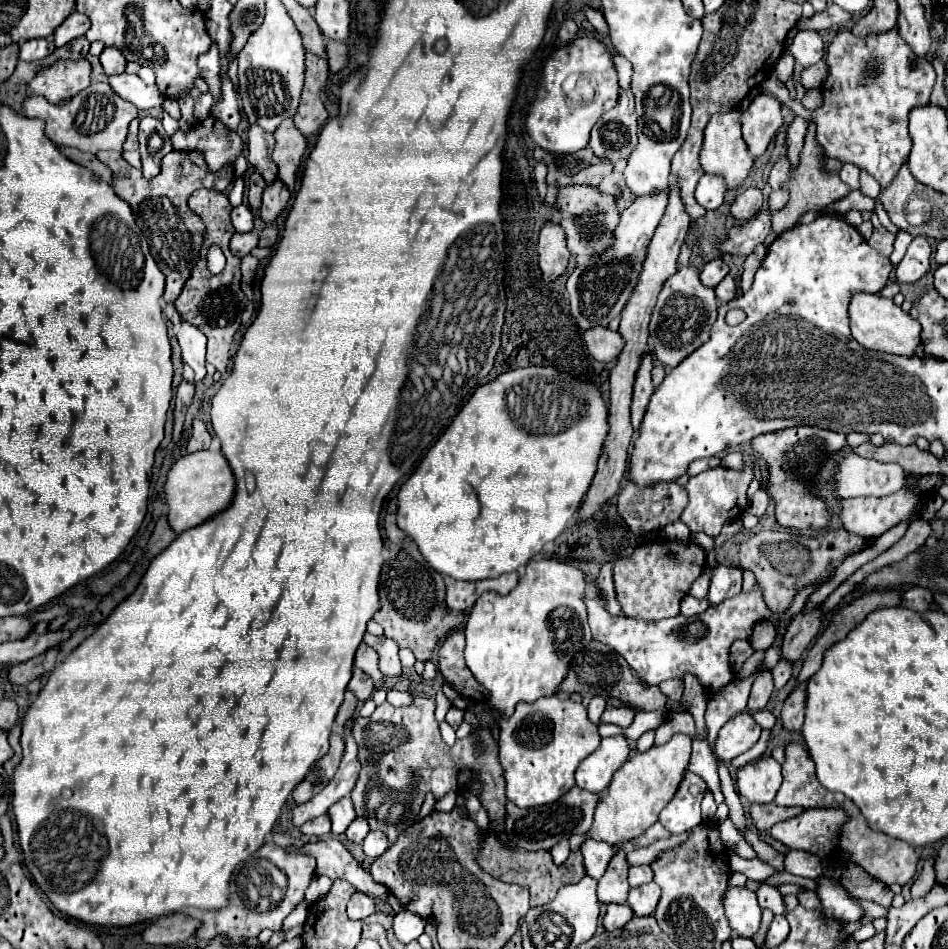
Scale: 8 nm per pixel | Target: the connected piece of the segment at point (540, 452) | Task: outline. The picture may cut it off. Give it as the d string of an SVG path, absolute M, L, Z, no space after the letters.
M529 366L505 372L497 376L493 382L483 384L475 390L475 394L469 398L469 402L461 408L461 412L455 416L451 426L445 430L445 434L429 448L417 470L407 478L407 482L401 486L397 500L397 524L399 528L413 538L423 558L441 574L447 574L455 580L485 580L495 578L505 572L513 572L519 566L527 564L535 554L541 552L541 546L547 542L553 542L573 520L573 514L581 506L581 498L587 494L589 484L595 476L597 462L601 458L603 442L609 434L609 420L607 420L607 402L603 400L601 386L591 380L575 378L567 372L559 372L551 366Z

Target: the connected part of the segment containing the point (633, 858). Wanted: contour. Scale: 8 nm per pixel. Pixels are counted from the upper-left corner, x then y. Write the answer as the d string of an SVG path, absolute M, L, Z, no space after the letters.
M688 830L680 835L672 835L668 839L658 840L651 846L629 852L627 853L627 861L631 866L643 864L649 865L663 850L670 850L671 848L685 842L690 833L691 830Z

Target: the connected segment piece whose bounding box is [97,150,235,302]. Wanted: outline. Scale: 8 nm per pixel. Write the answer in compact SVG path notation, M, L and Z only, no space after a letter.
M173 150L163 158L161 174L153 180L145 180L141 176L141 170L129 166L119 152L101 152L97 158L113 170L115 194L119 194L119 198L123 198L131 206L137 226L147 236L151 256L155 258L159 270L167 278L165 294L163 294L165 302L175 302L199 258L199 250L205 234L205 224L199 220L199 216L195 216L187 208L187 198L199 188L213 188L223 192L235 176L233 170L227 166L221 172L209 172L201 154L195 152L181 154Z

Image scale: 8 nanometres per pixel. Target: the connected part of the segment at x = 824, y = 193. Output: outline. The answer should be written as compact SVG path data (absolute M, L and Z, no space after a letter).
M809 122L809 130L807 130L807 136L805 136L805 146L801 150L799 168L795 172L791 172L791 180L787 182L787 186L783 186L783 188L787 188L791 192L791 198L789 198L789 202L787 202L787 206L783 210L771 212L771 216L773 216L773 230L777 234L783 234L783 232L787 232L787 228L795 226L801 214L805 214L809 210L819 212L827 204L831 204L831 202L843 198L845 194L849 194L849 186L843 184L841 178L835 172L827 172L825 160L827 160L827 156L823 154L823 148L815 142L815 124Z

